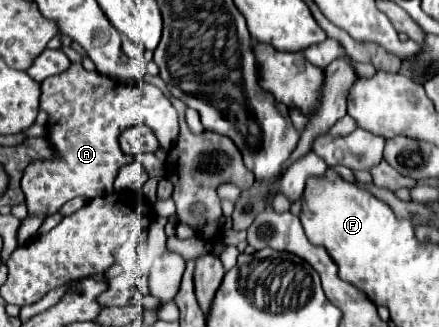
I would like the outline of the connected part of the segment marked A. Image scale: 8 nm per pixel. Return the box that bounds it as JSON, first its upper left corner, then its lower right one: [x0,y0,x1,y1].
[21,64,179,214]

